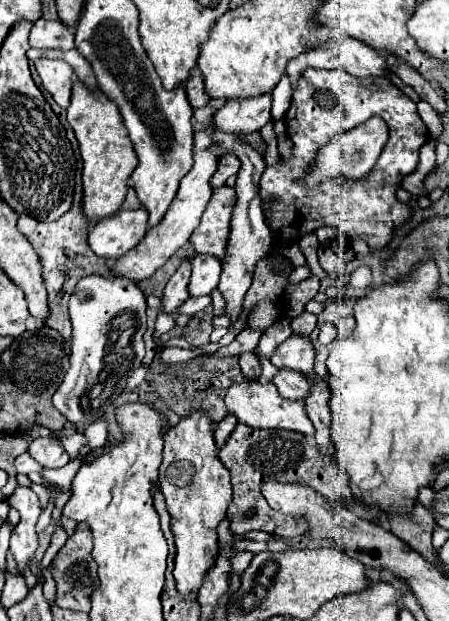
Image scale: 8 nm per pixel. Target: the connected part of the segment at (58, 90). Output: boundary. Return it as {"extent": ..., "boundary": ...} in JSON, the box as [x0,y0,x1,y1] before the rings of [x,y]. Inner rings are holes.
{"extent":[36,58,72,108],"boundary":[[[38,58],[36,70],[40,74],[42,86],[52,94],[58,106],[68,108],[70,106],[70,94],[72,94],[72,68],[70,64],[62,60],[48,60],[48,58]]]}

